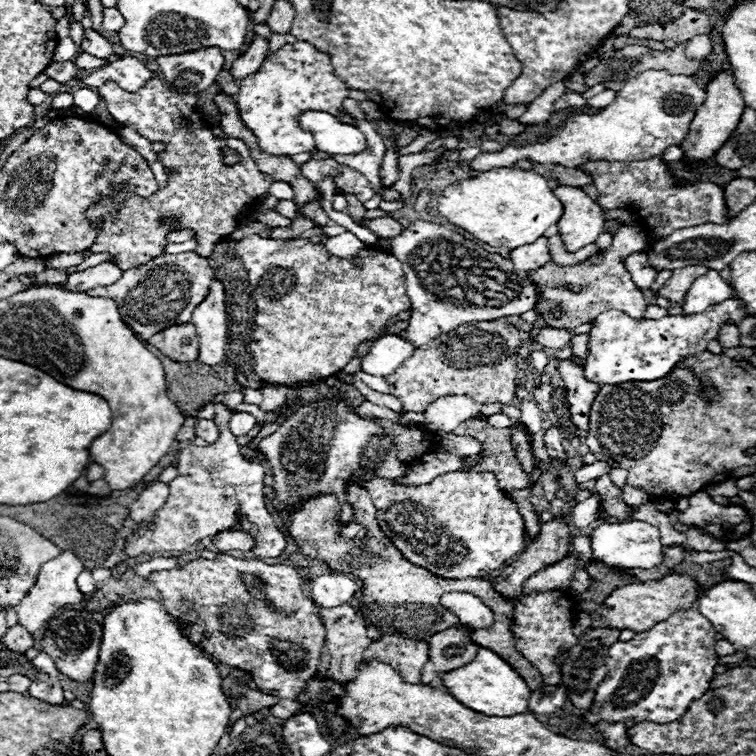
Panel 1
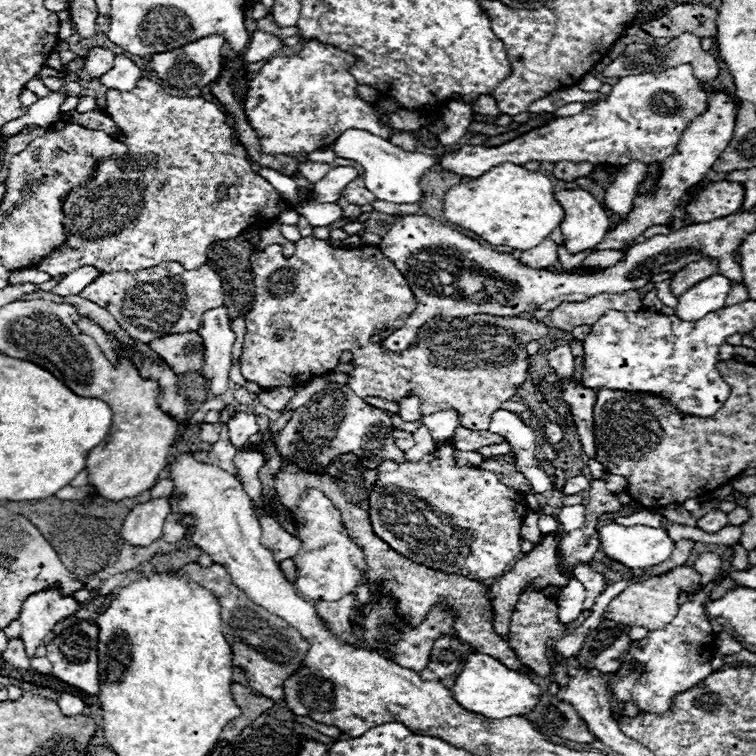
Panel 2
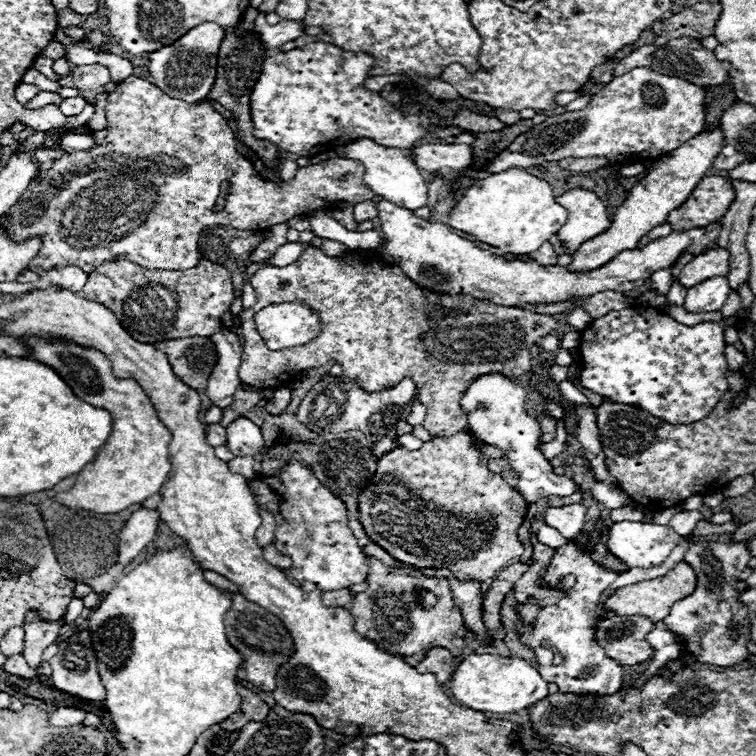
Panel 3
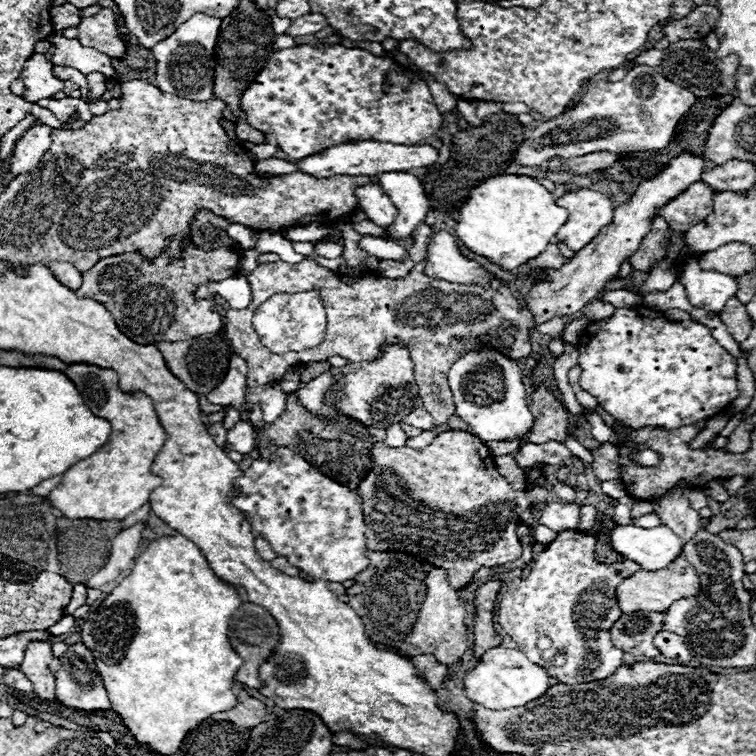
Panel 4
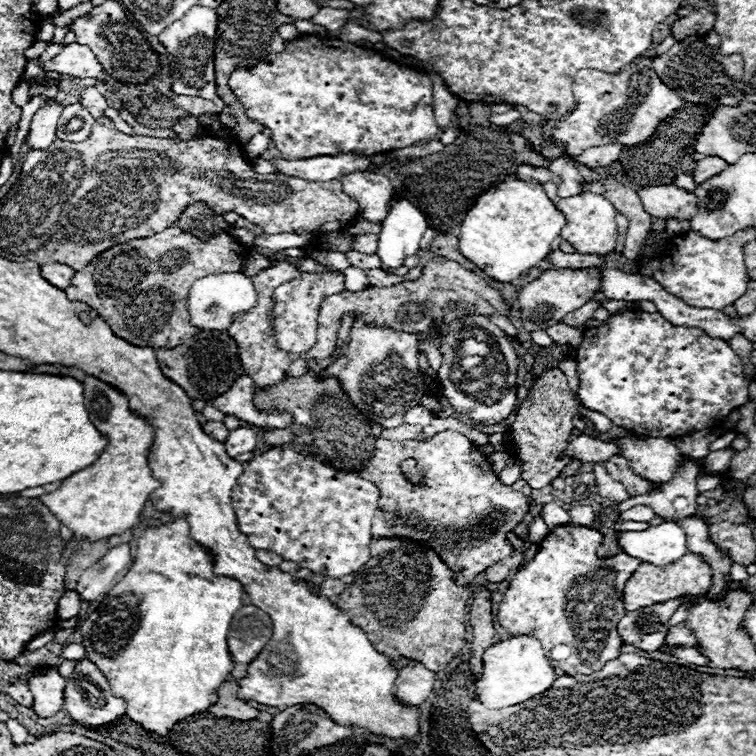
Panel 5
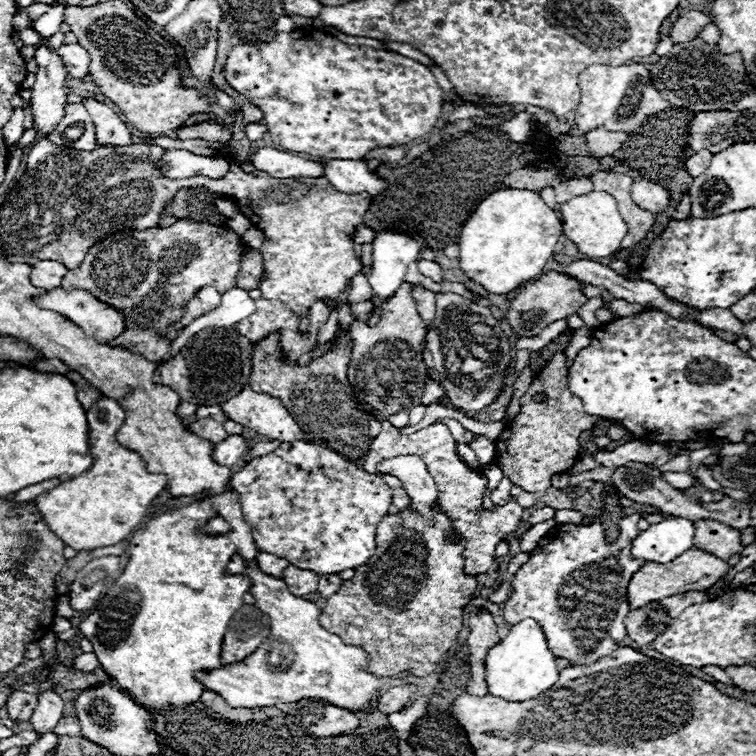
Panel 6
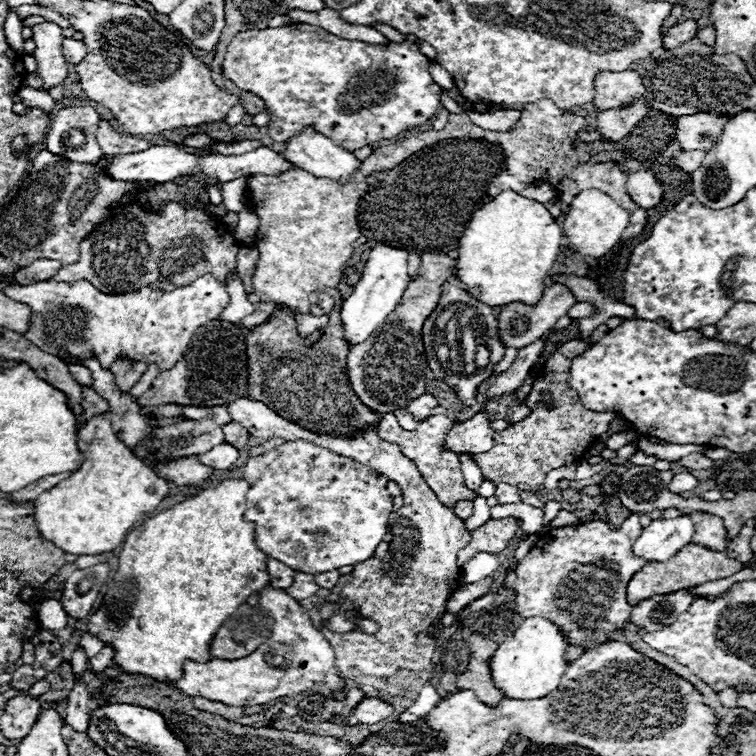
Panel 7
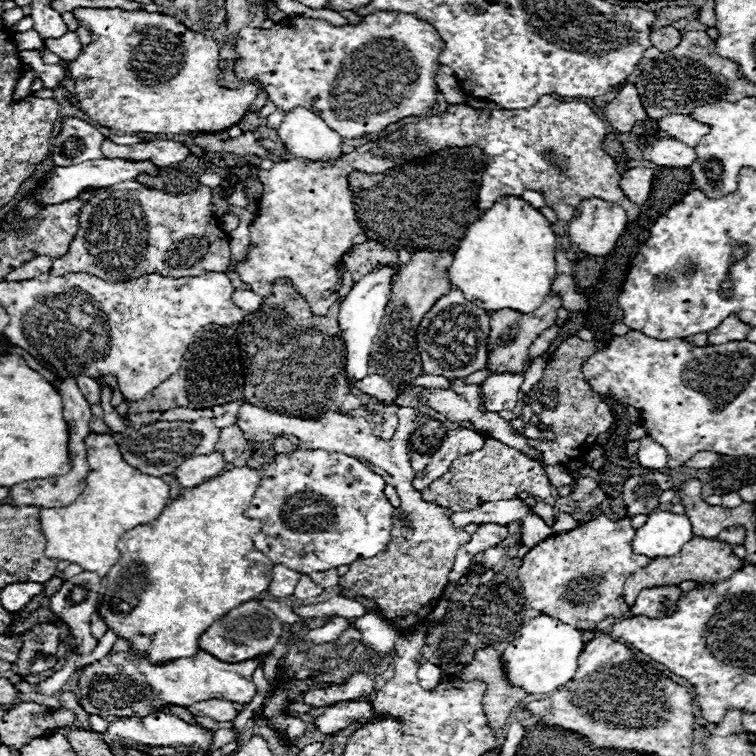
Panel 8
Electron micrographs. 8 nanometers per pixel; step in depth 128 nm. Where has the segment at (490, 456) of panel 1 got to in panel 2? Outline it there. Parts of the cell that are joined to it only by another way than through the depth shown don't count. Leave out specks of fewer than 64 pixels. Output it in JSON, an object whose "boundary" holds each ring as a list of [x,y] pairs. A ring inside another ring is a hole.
{"boundary":[[[458,426],[456,428],[456,440],[460,440],[464,450],[478,450],[482,446],[500,444],[504,438],[500,438],[498,434],[492,434],[490,430],[468,430],[464,426]],[[486,460],[486,462],[480,464],[480,468],[488,470],[488,472],[496,472],[500,476],[500,482],[504,482],[506,486],[512,486],[512,490],[520,490],[520,494],[528,494],[530,492],[530,484],[524,478],[524,474],[520,474],[516,470],[516,466],[506,462],[506,460],[498,460],[498,462]]]}

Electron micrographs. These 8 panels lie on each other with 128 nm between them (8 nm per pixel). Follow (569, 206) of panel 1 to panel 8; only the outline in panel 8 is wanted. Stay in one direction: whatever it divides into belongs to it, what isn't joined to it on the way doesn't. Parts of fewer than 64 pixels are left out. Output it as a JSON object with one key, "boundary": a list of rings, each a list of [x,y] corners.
{"boundary":[[[586,198],[576,206],[574,220],[570,220],[568,224],[568,236],[570,236],[570,242],[580,252],[586,252],[592,256],[606,256],[608,252],[614,250],[624,228],[626,228],[626,212],[620,206],[602,198]]]}

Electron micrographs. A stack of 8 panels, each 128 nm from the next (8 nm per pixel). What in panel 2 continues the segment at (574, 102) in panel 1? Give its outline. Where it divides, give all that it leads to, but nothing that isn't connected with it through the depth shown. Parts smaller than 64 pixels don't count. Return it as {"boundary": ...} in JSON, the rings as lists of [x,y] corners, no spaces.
{"boundary":[[[578,86],[564,88],[564,90],[554,92],[554,94],[560,94],[560,96],[548,96],[548,100],[554,100],[552,102],[554,110],[560,108],[560,106],[564,106],[564,104],[570,104],[570,102],[592,102],[592,100],[600,98],[600,92],[584,92]]]}

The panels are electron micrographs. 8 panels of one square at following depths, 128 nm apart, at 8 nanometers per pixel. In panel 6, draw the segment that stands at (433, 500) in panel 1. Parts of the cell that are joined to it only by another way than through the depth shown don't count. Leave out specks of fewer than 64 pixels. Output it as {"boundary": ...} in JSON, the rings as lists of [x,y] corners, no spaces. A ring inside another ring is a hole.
{"boundary":[[[384,420],[380,434],[372,440],[370,452],[368,452],[362,468],[368,470],[370,474],[380,474],[376,470],[376,464],[382,462],[384,458],[394,458],[400,454],[418,454],[424,460],[424,464],[428,466],[428,472],[432,474],[432,478],[438,486],[436,504],[438,504],[440,512],[444,512],[450,518],[454,532],[460,534],[464,540],[462,558],[464,558],[466,574],[468,576],[486,574],[494,564],[494,550],[496,550],[498,542],[506,540],[506,536],[516,530],[518,522],[522,520],[524,508],[514,498],[510,498],[504,506],[494,506],[494,510],[484,508],[482,498],[484,498],[486,486],[488,486],[488,480],[482,472],[472,470],[458,456],[456,440],[446,424],[432,424],[432,426],[422,428],[410,436],[402,436],[390,422]],[[380,474],[384,478],[384,482],[388,482],[390,490],[392,490],[392,504],[388,508],[388,514],[398,514],[402,510],[408,510],[412,506],[410,496],[406,494],[402,482],[396,476],[388,476],[388,474]]]}

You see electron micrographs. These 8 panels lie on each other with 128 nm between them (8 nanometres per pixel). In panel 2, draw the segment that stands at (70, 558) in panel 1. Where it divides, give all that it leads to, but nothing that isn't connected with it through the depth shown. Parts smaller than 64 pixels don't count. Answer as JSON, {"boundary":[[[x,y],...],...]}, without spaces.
{"boundary":[[[48,588],[44,592],[32,594],[20,608],[18,618],[22,624],[22,640],[28,658],[34,656],[36,648],[52,630],[52,626],[58,620],[74,614],[78,608],[80,604],[74,600],[74,596],[62,596],[60,588]]]}

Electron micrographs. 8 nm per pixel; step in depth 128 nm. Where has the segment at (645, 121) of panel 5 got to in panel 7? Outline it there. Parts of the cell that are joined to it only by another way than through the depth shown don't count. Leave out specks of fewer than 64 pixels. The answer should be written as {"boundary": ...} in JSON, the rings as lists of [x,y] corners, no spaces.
{"boundary":[[[636,70],[600,72],[594,78],[594,110],[604,112],[610,108],[624,108],[634,100],[646,100],[642,76]]]}

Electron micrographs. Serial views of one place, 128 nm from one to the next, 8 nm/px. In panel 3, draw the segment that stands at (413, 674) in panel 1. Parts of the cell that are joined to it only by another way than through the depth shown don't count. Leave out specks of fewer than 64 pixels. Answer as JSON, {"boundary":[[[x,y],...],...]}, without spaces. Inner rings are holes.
{"boundary":[[[368,558],[368,566],[370,566],[370,574],[366,578],[368,590],[356,594],[350,606],[350,612],[356,620],[354,628],[362,638],[374,640],[374,644],[384,652],[402,656],[410,666],[416,666],[420,660],[424,660],[428,650],[436,646],[450,650],[454,656],[462,654],[466,632],[464,620],[458,606],[452,600],[452,592],[446,578],[426,578],[418,572],[416,566],[394,568],[374,558]],[[420,588],[428,588],[436,594],[438,604],[434,608],[424,610],[416,602],[416,590]]]}

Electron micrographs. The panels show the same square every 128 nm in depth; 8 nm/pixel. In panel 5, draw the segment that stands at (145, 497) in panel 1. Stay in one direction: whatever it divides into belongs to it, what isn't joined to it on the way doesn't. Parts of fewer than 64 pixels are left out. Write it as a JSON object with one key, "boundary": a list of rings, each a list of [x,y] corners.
{"boundary":[[[130,544],[114,546],[106,552],[104,558],[100,558],[94,566],[84,570],[84,574],[78,580],[76,592],[82,600],[96,600],[100,594],[106,594],[112,588],[112,580],[130,568],[132,564],[132,552]]]}

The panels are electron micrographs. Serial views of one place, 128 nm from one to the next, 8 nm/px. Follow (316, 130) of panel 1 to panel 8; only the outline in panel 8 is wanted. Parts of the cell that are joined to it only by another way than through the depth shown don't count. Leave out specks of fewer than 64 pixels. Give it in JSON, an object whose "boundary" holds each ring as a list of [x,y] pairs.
{"boundary":[[[376,266],[370,274],[366,274],[360,282],[352,286],[352,290],[346,294],[346,298],[340,302],[340,336],[344,338],[346,346],[346,374],[348,380],[362,380],[368,374],[368,358],[374,340],[378,338],[378,328],[384,318],[384,308],[392,298],[392,278],[398,274],[398,270],[390,266]]]}

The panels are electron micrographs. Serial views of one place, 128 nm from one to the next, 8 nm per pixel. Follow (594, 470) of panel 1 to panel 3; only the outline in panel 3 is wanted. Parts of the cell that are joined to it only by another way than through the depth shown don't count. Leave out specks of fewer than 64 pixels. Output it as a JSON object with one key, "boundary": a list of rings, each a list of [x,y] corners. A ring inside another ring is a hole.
{"boundary":[[[490,374],[482,376],[476,382],[470,384],[466,396],[462,398],[462,408],[468,410],[468,422],[470,430],[484,440],[486,444],[498,446],[506,452],[510,458],[510,466],[520,474],[520,482],[516,484],[516,490],[526,498],[526,502],[540,502],[548,496],[570,496],[580,490],[580,486],[566,476],[558,476],[552,472],[550,462],[546,456],[538,450],[540,446],[540,424],[534,416],[526,414],[524,408],[526,392],[522,386],[518,386],[514,380],[504,378],[502,374]],[[482,404],[482,408],[478,408]]]}

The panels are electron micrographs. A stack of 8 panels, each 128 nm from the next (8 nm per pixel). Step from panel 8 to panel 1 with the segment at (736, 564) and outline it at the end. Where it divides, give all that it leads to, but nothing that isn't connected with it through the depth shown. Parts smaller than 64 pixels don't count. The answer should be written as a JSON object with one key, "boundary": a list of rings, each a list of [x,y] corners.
{"boundary":[[[664,576],[650,582],[634,582],[622,588],[616,588],[602,604],[602,618],[610,628],[644,632],[658,622],[668,620],[678,610],[688,610],[698,598],[698,584],[690,576]]]}

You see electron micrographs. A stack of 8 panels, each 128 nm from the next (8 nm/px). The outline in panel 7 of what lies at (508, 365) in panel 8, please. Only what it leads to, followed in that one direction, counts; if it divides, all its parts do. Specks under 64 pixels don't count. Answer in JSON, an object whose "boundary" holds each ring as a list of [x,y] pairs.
{"boundary":[[[558,282],[544,288],[544,294],[536,306],[528,306],[528,304],[520,304],[520,302],[506,304],[498,314],[498,334],[500,334],[502,344],[514,346],[520,350],[520,348],[536,342],[542,334],[550,332],[554,328],[554,324],[558,322],[558,318],[566,316],[574,304],[576,304],[576,296],[570,292],[570,288],[566,288],[564,284],[558,284]]]}

